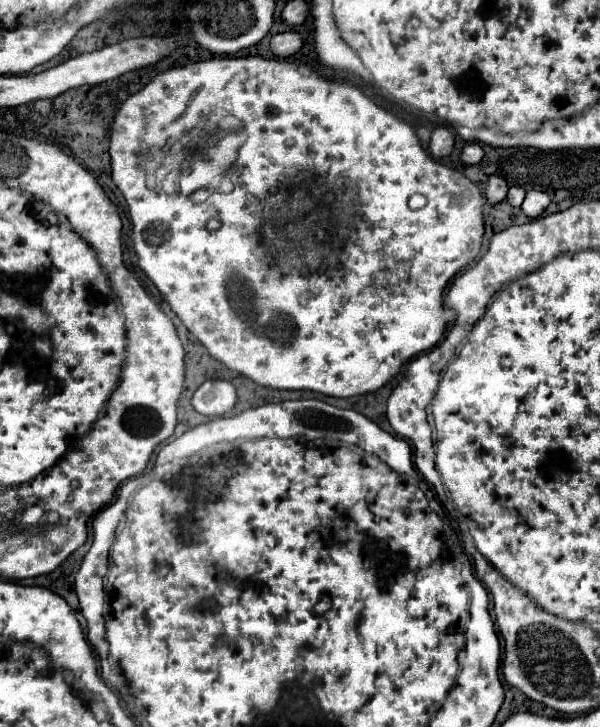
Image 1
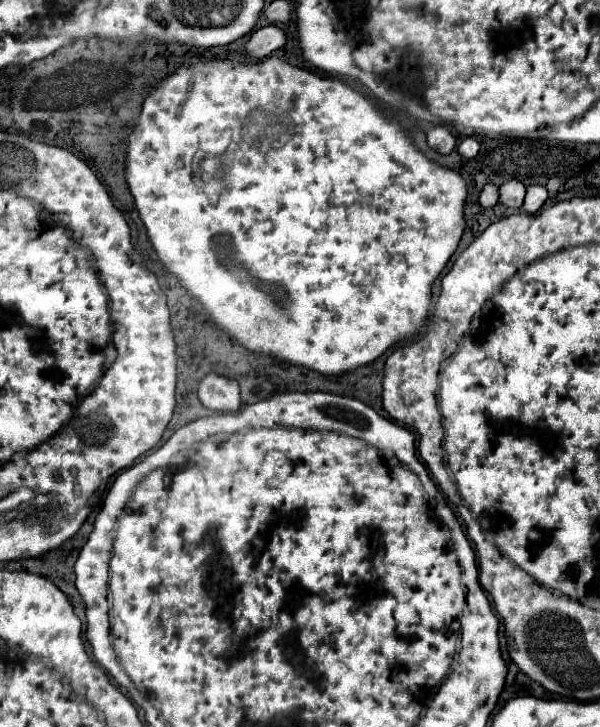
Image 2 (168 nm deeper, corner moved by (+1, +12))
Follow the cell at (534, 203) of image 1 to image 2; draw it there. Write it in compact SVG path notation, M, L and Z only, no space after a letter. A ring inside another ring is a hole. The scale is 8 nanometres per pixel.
M528 186L522 208L526 210L526 214L536 214L542 208L542 204L546 202L546 198L548 198L546 188L542 188L542 186Z

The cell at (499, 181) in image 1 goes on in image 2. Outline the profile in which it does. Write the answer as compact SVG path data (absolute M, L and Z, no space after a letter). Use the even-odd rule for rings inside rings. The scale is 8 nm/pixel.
M486 184L484 190L482 190L482 194L480 194L480 198L478 198L478 204L480 204L482 208L492 208L492 206L496 206L496 204L498 204L498 186Z

